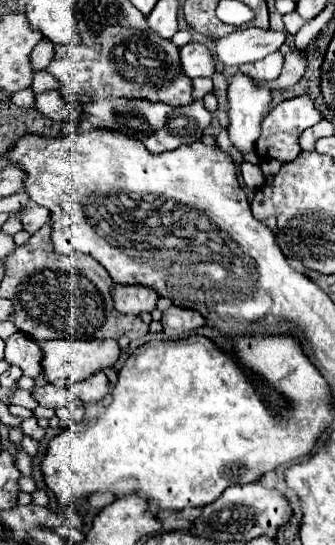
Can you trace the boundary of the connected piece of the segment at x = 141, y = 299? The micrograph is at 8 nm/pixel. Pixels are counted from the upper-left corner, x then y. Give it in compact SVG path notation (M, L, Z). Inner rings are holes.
M113 284L113 304L121 314L141 314L141 312L151 312L159 300L157 292L147 286L139 284Z

